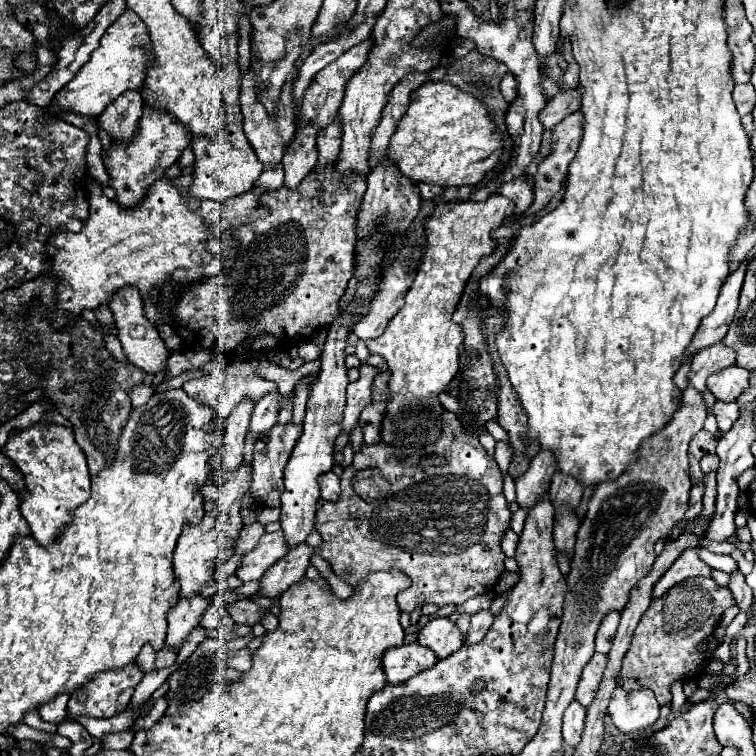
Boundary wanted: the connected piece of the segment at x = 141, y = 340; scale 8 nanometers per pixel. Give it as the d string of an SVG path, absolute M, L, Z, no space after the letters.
M125 288L125 292L117 292L117 296L113 296L113 304L109 304L113 318L115 318L115 326L119 330L119 340L123 344L123 352L127 356L127 360L137 366L143 368L145 372L157 374L157 372L167 372L167 358L169 358L169 350L165 348L163 340L159 338L159 332L151 328L151 324L145 320L143 308L141 308L141 296L137 296L137 288Z

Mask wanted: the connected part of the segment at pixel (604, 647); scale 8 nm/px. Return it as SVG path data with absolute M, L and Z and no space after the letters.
M609 612L609 616L605 616L605 620L603 620L603 624L601 624L599 632L597 632L597 638L595 638L595 650L597 652L609 654L611 642L613 642L617 624L619 624L619 618L621 618L619 612Z

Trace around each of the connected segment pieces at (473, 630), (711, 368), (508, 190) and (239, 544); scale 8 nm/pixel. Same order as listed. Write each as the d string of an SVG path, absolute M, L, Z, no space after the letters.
M481 610L477 614L471 616L471 626L465 634L465 646L473 646L477 642L483 640L483 636L487 634L487 630L493 624L493 614L489 610Z
M713 344L711 348L697 352L697 356L693 356L693 360L691 360L689 384L703 396L707 412L711 412L715 398L707 390L705 382L711 374L717 374L717 372L721 372L723 368L729 368L729 366L733 366L733 350L725 348L723 344Z
M525 174L519 176L519 178L515 178L515 180L511 180L511 182L501 184L501 186L499 186L499 194L511 198L511 200L517 204L517 212L515 212L517 216L519 216L521 212L525 212L525 210L529 208L529 204L533 202L533 188L531 188L531 184L527 182L527 176L525 176Z
M255 522L251 526L243 526L239 538L229 538L227 542L221 544L221 550L233 550L233 554L243 556L255 548L255 544L263 532L265 532L265 526L259 522Z

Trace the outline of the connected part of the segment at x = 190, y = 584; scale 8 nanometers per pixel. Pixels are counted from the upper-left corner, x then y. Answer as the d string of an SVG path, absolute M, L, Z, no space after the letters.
M207 512L199 524L188 525L185 526L185 532L181 532L177 546L175 546L175 554L173 554L173 568L175 568L179 588L181 588L181 596L197 594L197 592L201 592L201 588L205 584L209 584L213 580L215 564L217 564L217 556L219 556L219 542L223 538L221 526L215 522L215 514L211 514L211 512Z

